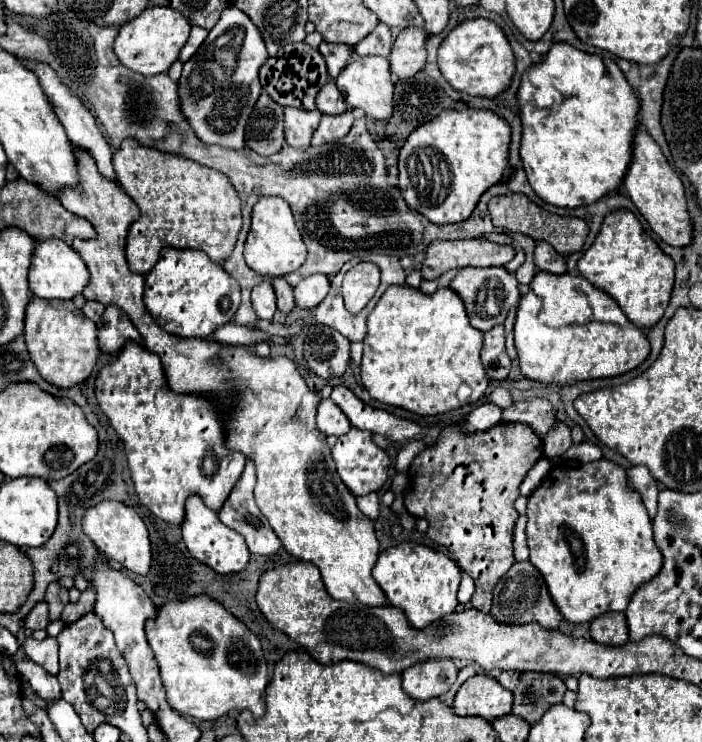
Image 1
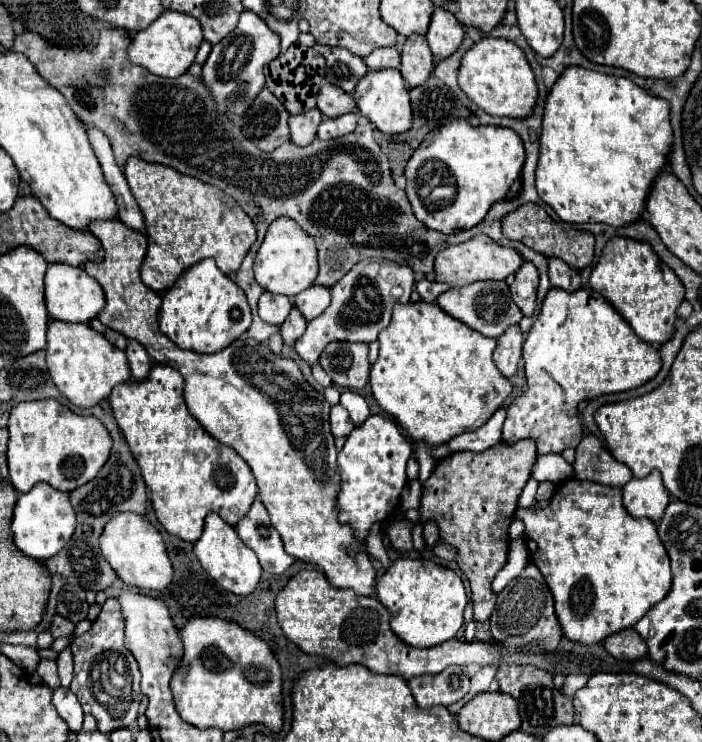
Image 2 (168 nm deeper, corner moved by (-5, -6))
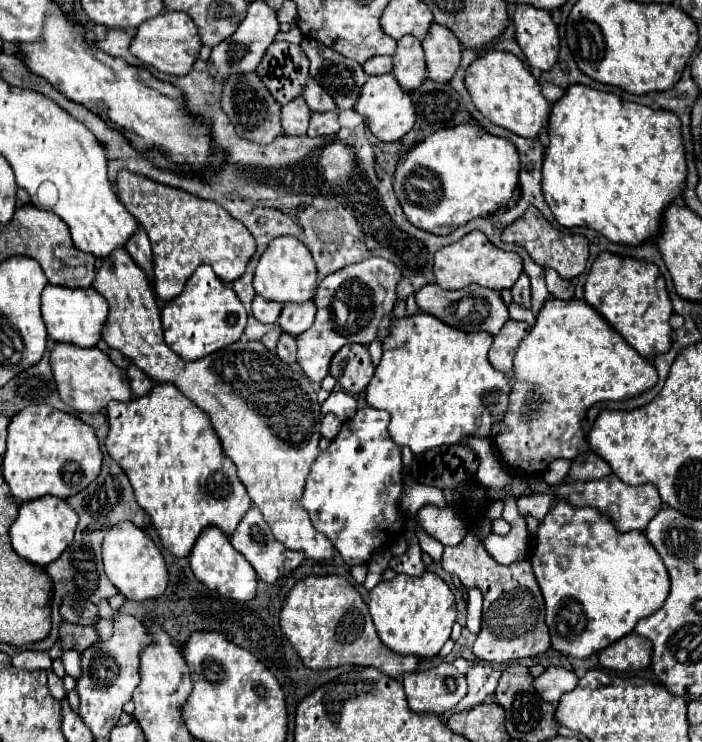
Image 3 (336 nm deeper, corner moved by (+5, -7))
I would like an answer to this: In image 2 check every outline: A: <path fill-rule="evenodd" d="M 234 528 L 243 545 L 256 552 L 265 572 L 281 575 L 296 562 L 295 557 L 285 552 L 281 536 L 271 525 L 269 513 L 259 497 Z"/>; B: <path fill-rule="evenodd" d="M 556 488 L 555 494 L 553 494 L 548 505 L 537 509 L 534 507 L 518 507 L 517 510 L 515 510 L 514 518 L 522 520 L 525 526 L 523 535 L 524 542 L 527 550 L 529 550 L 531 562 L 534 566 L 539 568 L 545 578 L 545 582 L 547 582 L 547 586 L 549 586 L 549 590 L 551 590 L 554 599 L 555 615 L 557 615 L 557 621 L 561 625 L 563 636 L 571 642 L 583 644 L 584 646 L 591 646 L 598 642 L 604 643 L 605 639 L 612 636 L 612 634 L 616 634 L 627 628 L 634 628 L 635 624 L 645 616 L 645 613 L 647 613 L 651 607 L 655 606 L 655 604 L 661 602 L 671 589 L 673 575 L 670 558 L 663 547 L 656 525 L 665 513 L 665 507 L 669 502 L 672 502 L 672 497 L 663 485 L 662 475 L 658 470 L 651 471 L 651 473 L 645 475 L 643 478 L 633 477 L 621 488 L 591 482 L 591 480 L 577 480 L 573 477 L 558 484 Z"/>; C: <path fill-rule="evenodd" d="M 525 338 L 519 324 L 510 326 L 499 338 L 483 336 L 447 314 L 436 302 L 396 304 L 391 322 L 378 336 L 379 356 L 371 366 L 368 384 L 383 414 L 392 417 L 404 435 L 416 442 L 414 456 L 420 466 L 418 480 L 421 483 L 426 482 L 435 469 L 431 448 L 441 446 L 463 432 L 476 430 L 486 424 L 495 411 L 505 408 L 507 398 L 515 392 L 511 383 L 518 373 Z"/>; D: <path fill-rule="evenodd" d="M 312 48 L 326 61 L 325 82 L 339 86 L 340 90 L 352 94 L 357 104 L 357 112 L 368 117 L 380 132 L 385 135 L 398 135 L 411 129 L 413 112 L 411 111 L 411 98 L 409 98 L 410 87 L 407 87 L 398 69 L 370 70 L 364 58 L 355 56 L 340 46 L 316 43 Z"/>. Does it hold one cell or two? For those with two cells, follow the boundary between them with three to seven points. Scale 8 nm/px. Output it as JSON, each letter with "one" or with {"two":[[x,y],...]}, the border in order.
{"A":"one","B":{"two":[[621,488],[620,498],[624,508],[634,517],[646,517],[656,524]]},"C":{"two":[[496,339],[492,360],[494,365],[512,380]]},"D":{"two":[[370,70],[362,76],[355,86],[353,93]]}}

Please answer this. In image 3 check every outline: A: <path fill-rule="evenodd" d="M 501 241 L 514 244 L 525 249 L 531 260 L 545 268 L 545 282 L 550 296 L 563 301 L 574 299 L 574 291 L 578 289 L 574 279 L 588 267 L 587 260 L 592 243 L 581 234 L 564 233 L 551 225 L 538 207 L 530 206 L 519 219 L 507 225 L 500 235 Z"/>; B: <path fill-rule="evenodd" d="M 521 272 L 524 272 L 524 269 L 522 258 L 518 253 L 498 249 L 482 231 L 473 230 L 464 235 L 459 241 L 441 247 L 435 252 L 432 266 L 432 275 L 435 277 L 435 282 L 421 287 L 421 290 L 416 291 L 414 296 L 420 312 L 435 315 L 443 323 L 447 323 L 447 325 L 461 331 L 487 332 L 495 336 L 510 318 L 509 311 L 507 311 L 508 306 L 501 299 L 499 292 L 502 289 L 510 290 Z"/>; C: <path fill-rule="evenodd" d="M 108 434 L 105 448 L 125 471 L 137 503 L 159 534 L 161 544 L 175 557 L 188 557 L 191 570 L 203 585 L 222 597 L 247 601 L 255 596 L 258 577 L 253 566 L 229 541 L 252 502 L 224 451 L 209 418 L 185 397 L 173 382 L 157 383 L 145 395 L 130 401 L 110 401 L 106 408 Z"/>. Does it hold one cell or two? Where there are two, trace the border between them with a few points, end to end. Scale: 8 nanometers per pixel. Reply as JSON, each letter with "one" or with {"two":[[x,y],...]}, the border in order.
{"A":{"two":[[545,268],[550,267],[562,277],[573,281]]},"B":{"two":[[433,282],[447,290],[475,283],[498,292]]},"C":{"two":[[228,536],[215,524],[209,524],[200,531],[194,540],[188,556]]}}

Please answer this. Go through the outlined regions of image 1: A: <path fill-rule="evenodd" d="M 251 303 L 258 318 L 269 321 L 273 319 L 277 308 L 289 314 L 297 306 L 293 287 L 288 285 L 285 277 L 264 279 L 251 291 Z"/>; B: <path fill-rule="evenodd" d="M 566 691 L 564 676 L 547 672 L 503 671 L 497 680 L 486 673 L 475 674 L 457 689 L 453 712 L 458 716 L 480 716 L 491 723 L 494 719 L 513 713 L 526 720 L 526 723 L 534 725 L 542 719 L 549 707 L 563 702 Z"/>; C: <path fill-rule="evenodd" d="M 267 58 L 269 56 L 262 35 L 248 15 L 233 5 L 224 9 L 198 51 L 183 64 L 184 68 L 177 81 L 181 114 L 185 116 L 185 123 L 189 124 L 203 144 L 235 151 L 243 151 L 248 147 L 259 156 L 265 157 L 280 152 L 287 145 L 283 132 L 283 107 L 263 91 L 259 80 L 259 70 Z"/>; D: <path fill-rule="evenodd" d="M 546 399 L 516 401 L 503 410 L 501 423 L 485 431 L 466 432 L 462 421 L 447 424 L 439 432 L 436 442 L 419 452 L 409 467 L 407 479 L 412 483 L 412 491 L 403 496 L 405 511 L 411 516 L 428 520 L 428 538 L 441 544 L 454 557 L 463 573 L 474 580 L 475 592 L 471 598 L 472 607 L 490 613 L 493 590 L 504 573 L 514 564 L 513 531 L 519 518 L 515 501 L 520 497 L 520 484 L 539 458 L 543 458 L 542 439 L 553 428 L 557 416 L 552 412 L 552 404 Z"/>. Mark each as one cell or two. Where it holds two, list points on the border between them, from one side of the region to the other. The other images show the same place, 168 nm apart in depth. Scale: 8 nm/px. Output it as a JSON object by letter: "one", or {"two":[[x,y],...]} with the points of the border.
{"A":{"two":[[269,279],[276,298],[277,307]]},"B":{"two":[[496,681],[512,695],[511,712]]},"C":{"two":[[263,91],[255,101],[244,128],[244,142],[246,146]]},"D":{"two":[[502,421],[527,423],[541,439]]}}

